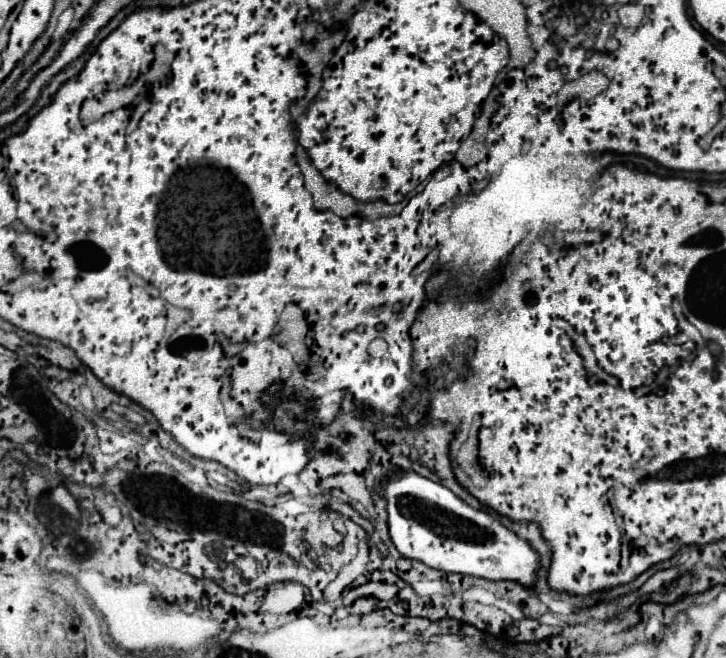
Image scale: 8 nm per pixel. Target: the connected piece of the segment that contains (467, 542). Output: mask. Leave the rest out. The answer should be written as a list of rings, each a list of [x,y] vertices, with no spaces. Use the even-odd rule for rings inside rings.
[[[392,471],[376,487],[388,501],[388,531],[400,555],[426,563],[446,573],[464,573],[482,579],[508,579],[532,587],[540,565],[538,553],[486,511],[472,509],[448,487],[418,475],[416,471]]]

